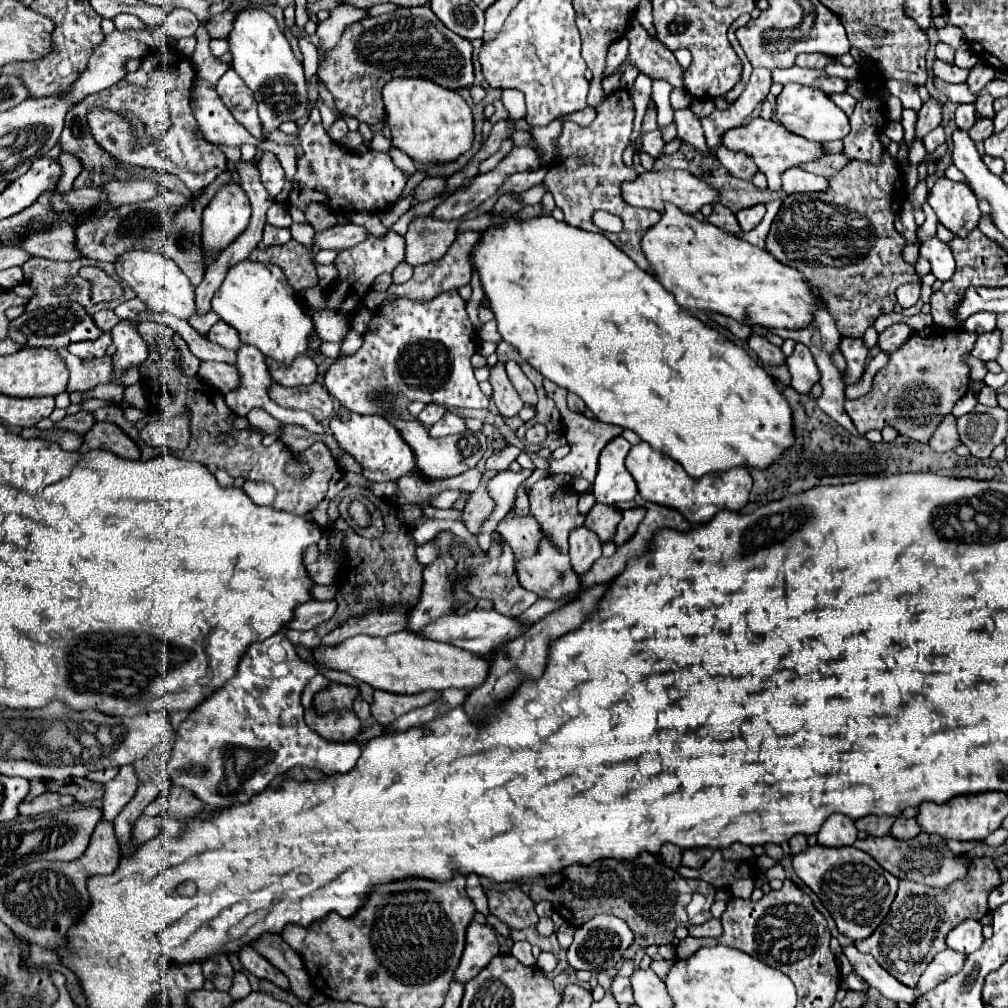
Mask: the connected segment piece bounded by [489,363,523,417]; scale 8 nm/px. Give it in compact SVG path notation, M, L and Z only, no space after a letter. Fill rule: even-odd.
M497 363L495 367L491 367L491 377L489 383L493 385L493 395L491 399L495 401L499 415L501 417L513 417L519 413L519 409L523 407L521 397L517 395L513 383L509 381L507 373L505 373L505 365Z

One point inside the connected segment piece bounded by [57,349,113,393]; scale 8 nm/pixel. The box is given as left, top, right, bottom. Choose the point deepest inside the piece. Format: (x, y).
(83, 377)

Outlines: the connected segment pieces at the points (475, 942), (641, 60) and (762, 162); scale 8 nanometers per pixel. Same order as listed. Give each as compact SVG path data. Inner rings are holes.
M473 921L467 929L467 945L455 969L455 981L459 983L471 981L473 977L479 975L481 969L485 969L485 965L495 955L499 955L499 941L495 931L489 929L487 925L479 925Z
M633 21L625 33L629 39L629 55L627 61L637 65L641 73L649 75L651 79L663 79L675 89L683 89L683 69L677 63L675 55L661 45L661 41L649 37L649 33Z
M751 119L747 125L743 127L737 127L729 133L725 133L725 139L723 139L723 145L727 145L729 149L733 151L745 151L753 161L755 165L759 167L759 171L763 171L767 175L767 181L769 181L769 189L773 191L779 191L781 189L781 175L791 169L791 167L797 167L801 163L811 163L811 161L817 161L825 155L825 147L823 143L813 143L813 141L807 141L799 135L793 135L791 131L787 131L781 123L769 119Z

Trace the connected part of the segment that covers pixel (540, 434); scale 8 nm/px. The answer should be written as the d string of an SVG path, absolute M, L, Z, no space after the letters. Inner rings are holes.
M533 425L533 427L527 431L525 441L527 441L527 443L543 443L543 441L545 441L545 435L547 435L547 431L545 431L543 425Z

